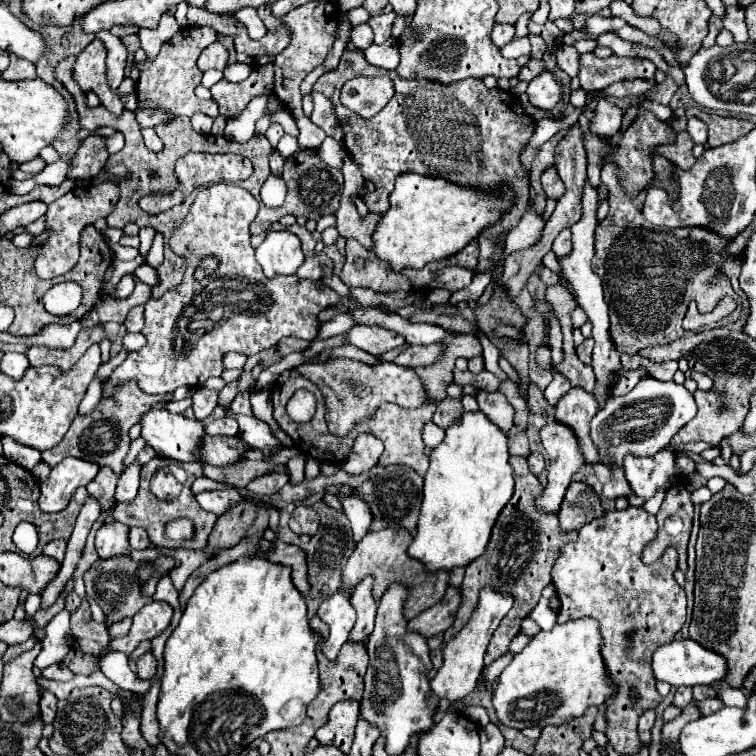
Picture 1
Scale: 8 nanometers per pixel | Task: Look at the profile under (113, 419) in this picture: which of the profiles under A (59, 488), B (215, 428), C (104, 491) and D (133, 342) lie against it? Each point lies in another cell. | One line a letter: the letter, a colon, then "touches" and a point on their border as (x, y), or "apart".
A: touches (78, 457)
B: apart
C: touches (111, 468)
D: apart

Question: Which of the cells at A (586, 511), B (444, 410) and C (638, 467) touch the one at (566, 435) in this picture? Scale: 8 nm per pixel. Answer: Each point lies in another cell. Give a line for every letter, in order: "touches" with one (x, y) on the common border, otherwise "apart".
A: touches (564, 496)
B: apart
C: apart

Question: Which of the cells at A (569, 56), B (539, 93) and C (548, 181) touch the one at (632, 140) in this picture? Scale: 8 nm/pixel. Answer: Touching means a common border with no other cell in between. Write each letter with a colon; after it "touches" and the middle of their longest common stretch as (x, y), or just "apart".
A: apart
B: apart
C: apart

